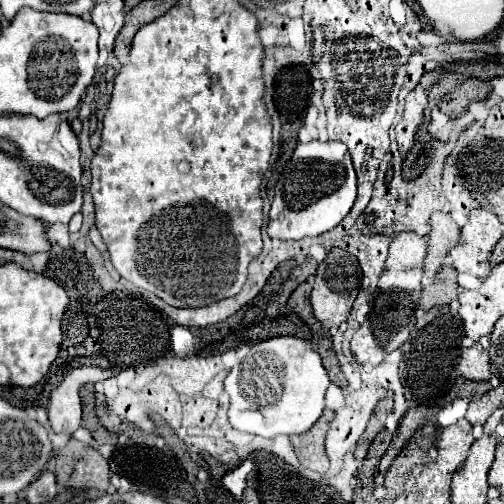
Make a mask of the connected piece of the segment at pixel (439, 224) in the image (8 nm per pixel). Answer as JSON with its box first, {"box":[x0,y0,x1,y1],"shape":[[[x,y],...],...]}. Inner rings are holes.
{"box":[424,212,460,278],"shape":[[[434,212],[430,216],[430,234],[426,236],[428,252],[426,252],[426,258],[424,258],[424,274],[428,278],[434,278],[434,274],[438,272],[444,256],[458,242],[458,238],[460,238],[458,226],[450,218],[450,214]]]}

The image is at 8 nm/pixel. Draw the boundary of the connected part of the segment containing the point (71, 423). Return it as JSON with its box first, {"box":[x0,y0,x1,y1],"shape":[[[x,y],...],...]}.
{"box":[48,366,106,434],"shape":[[[84,366],[72,370],[52,392],[48,404],[48,420],[54,432],[74,434],[82,420],[82,404],[78,398],[78,388],[88,382],[104,380],[106,372],[94,366]]]}

